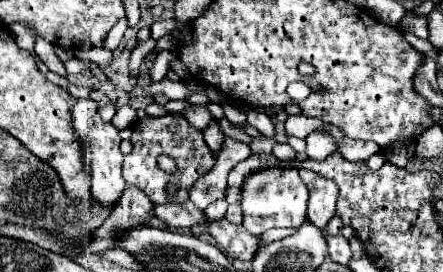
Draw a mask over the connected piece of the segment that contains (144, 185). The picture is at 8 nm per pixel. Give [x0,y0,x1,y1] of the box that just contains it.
[124,114,214,206]

